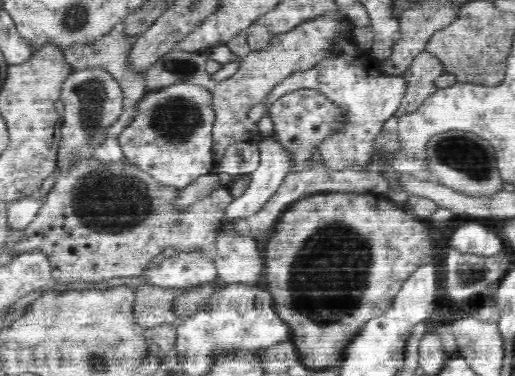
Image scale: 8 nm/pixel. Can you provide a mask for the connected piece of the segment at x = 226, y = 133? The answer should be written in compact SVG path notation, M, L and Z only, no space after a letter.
M323 17L313 22L305 22L289 34L272 36L265 48L252 50L244 57L239 70L231 78L220 81L212 92L215 120L212 128L211 159L215 168L220 167L222 156L229 145L238 142L258 144L266 138L258 121L250 118L250 109L266 103L272 88L289 74L315 66L323 58L323 52L327 50L327 39L332 38L335 30L336 22L332 22L331 17Z

